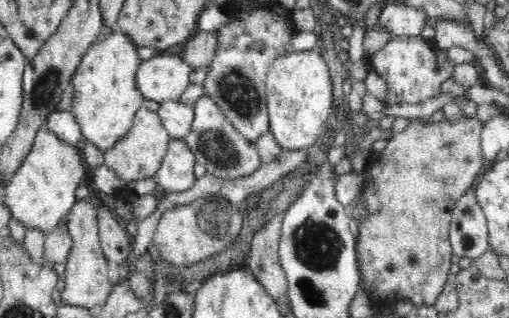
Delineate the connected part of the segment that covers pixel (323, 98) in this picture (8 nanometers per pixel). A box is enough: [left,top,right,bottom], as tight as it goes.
[266,49,333,151]

